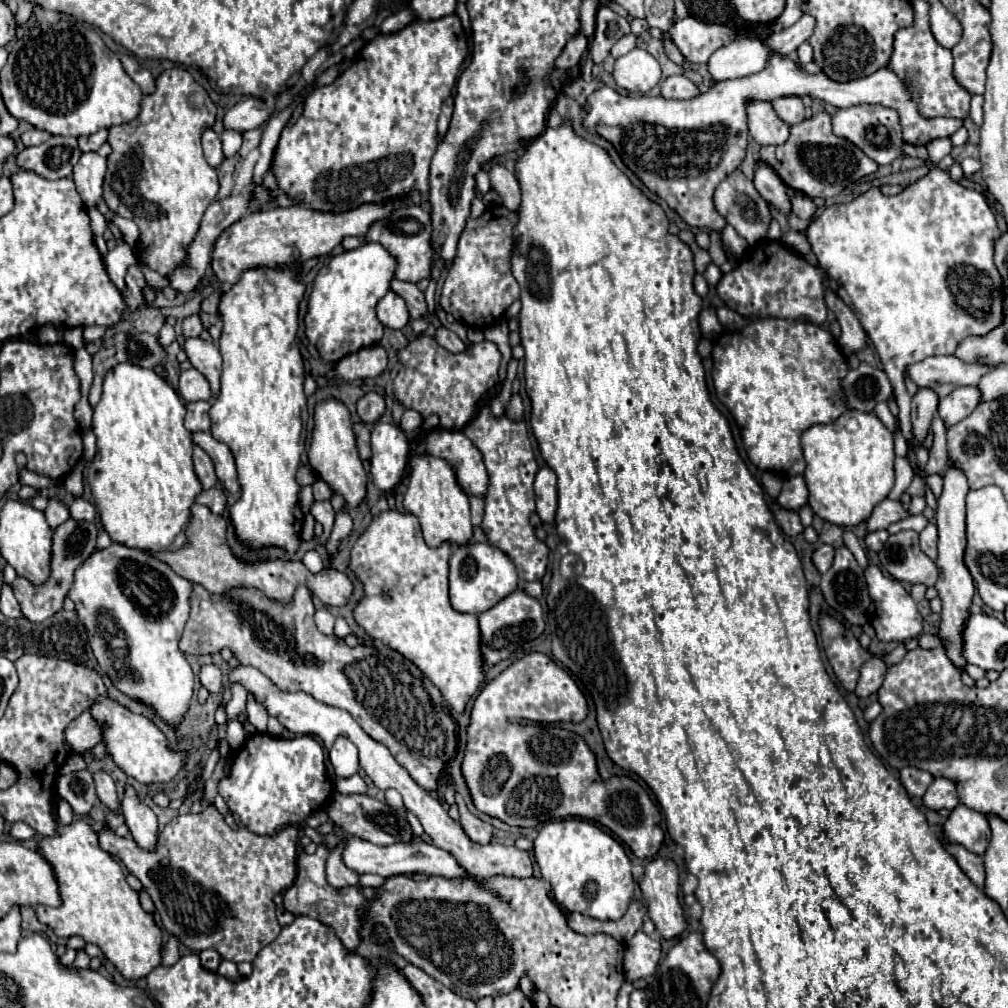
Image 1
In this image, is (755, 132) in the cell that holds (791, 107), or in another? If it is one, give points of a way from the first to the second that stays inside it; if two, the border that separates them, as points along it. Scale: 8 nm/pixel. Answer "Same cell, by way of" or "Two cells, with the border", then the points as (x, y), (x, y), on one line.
Two cells, with the border (772, 103), (772, 108), (774, 108), (778, 118), (791, 127)

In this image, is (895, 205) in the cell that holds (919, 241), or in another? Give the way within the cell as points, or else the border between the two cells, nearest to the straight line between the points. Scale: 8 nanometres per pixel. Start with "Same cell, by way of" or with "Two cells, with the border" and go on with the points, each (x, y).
Same cell, by way of (919, 231)

